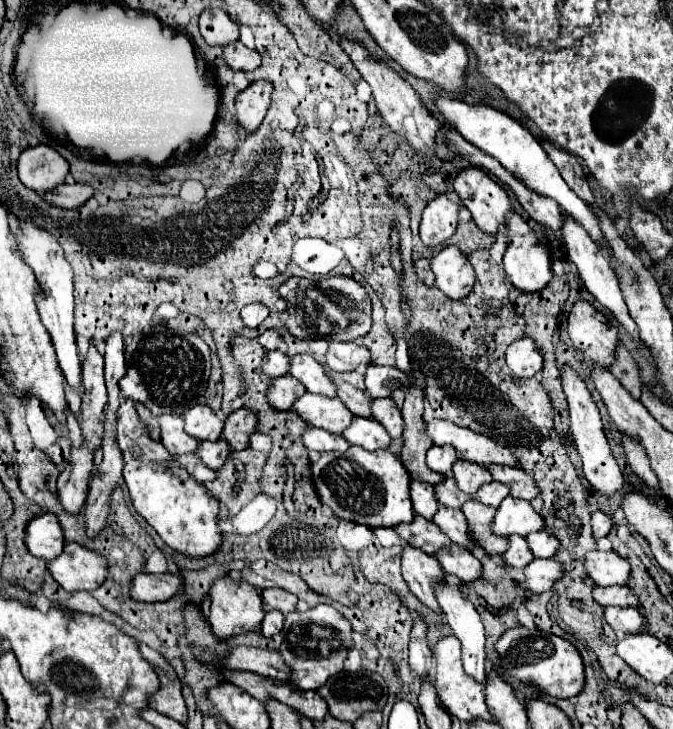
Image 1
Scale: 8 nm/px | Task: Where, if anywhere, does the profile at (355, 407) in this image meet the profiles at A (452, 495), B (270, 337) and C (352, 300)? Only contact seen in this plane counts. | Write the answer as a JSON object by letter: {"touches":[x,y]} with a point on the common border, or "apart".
{"A":"apart","B":"apart","C":"apart"}

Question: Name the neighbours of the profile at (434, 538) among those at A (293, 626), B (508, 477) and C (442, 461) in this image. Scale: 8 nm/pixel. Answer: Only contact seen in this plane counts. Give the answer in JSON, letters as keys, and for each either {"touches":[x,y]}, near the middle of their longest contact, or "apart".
{"A":"apart","B":"apart","C":"apart"}

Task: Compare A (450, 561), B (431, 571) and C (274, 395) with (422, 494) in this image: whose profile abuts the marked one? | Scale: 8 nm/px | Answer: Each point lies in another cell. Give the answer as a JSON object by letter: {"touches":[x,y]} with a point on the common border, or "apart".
{"A":"apart","B":"apart","C":"apart"}

